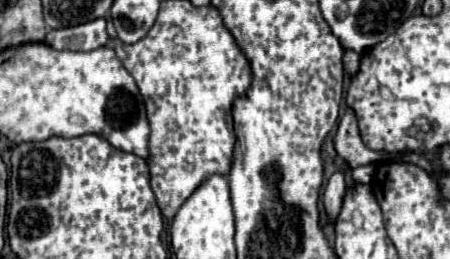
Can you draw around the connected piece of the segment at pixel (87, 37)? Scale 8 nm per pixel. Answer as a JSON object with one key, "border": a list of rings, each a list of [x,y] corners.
{"border":[[[105,19],[87,21],[85,25],[65,27],[65,29],[49,29],[45,35],[45,45],[53,49],[67,51],[93,51],[107,43],[109,35],[105,31]]]}

